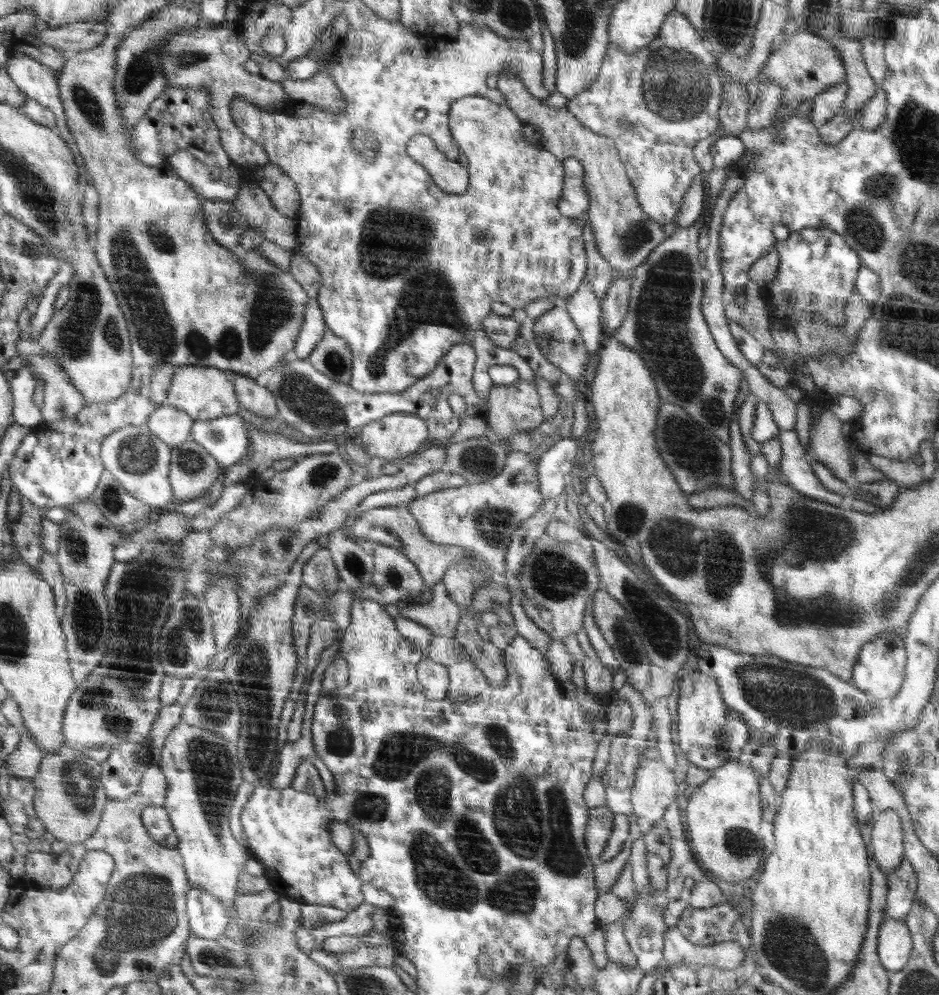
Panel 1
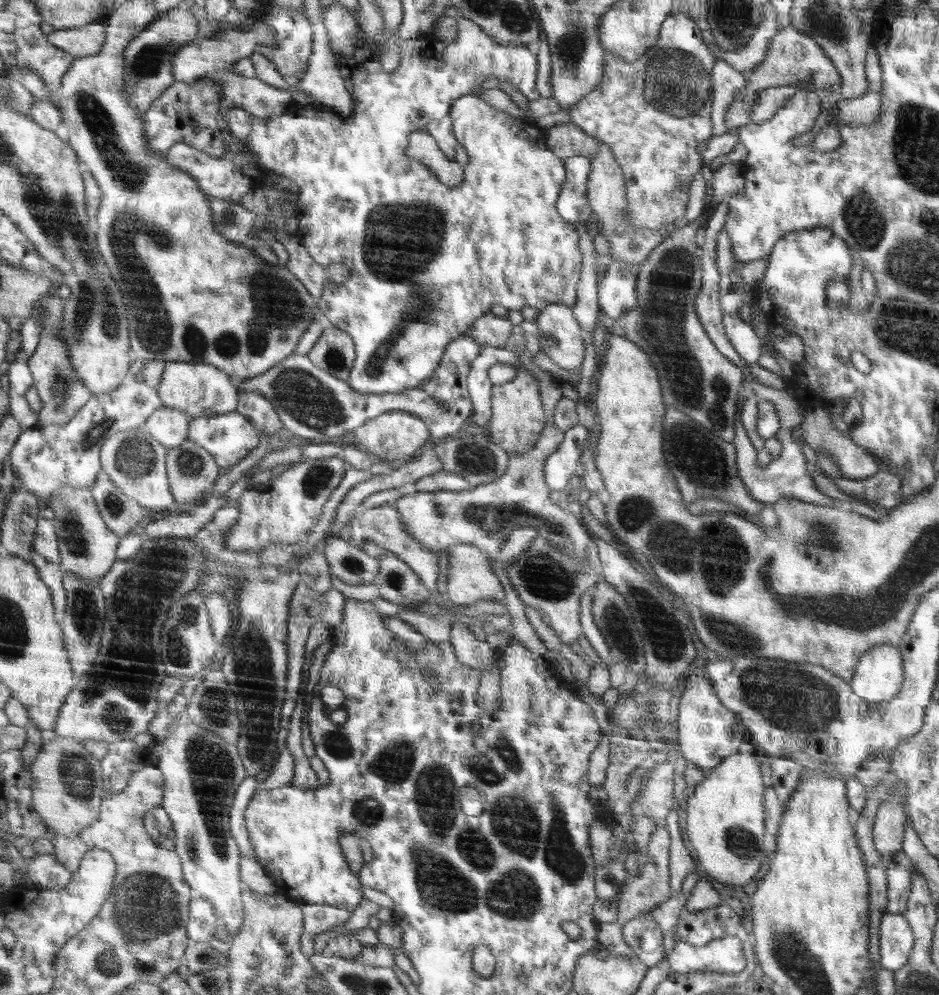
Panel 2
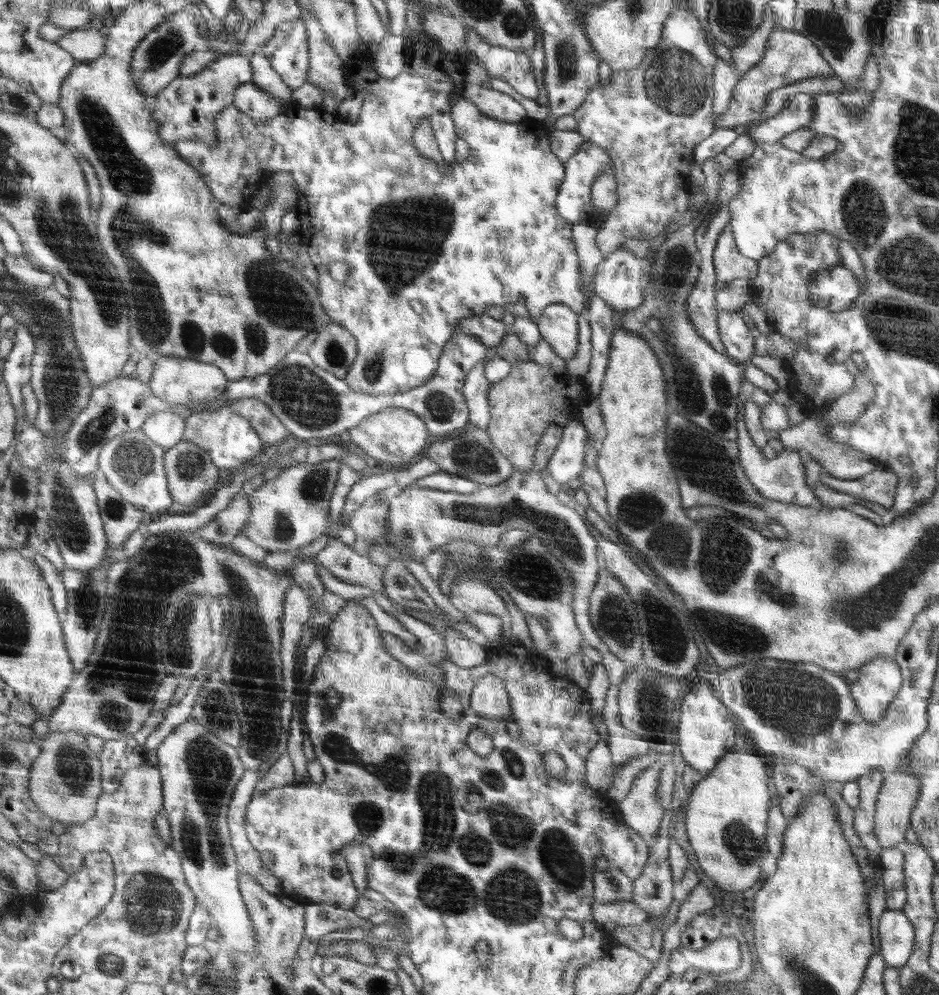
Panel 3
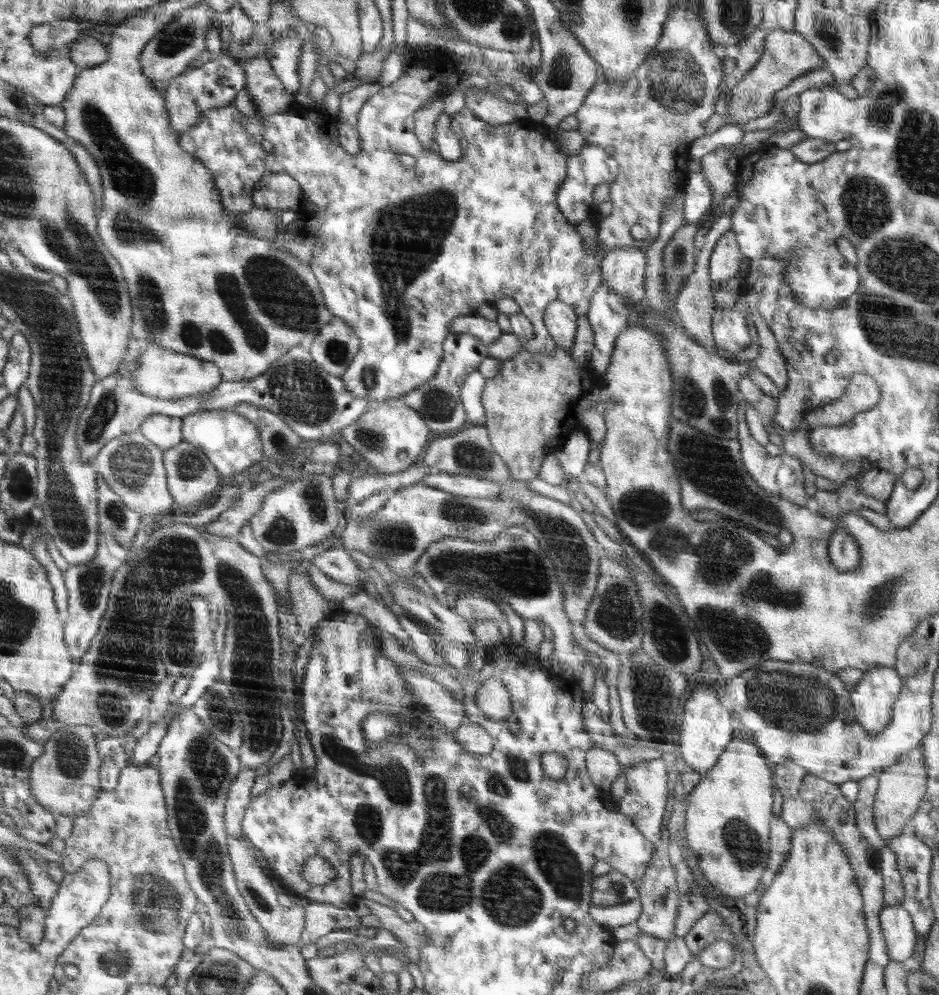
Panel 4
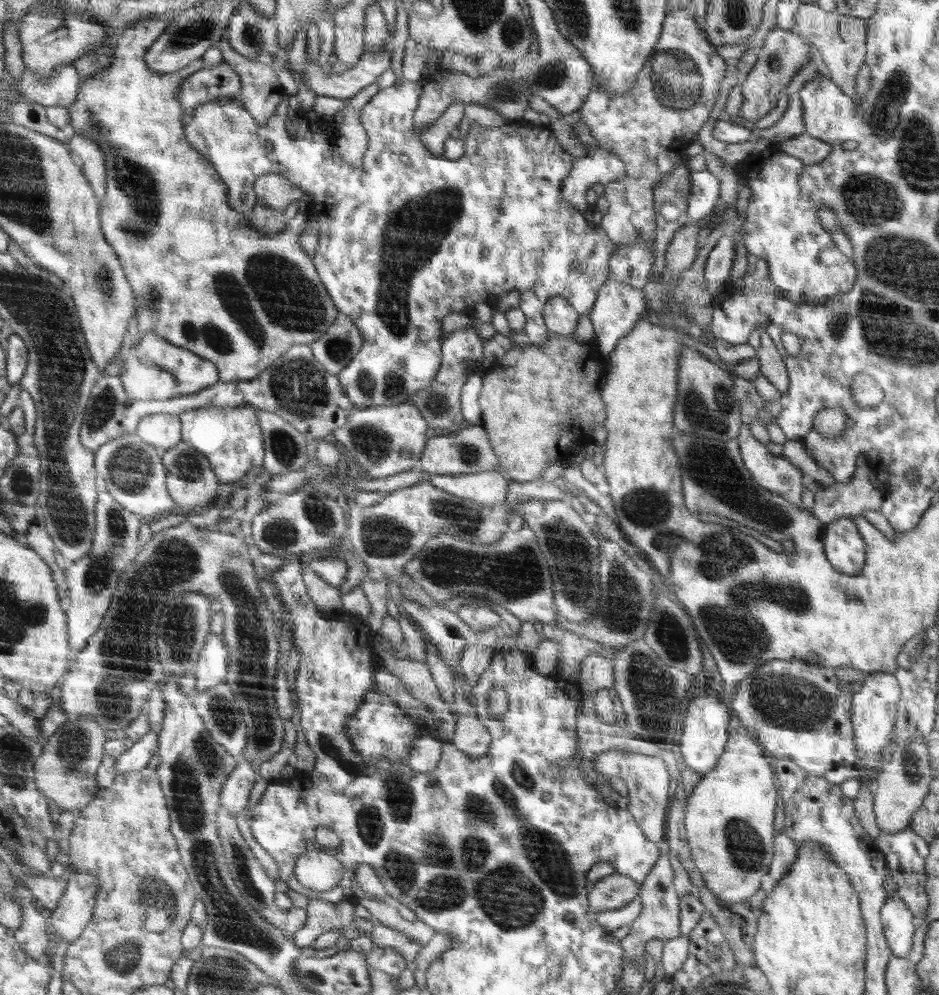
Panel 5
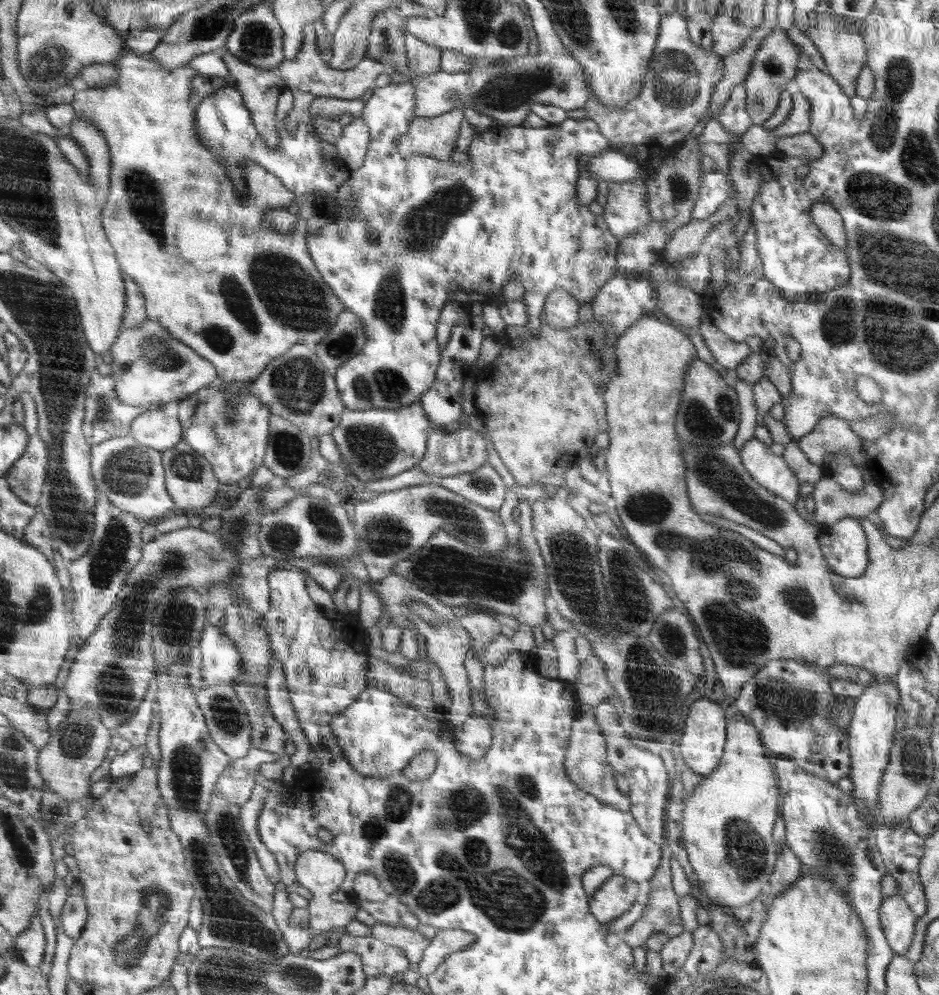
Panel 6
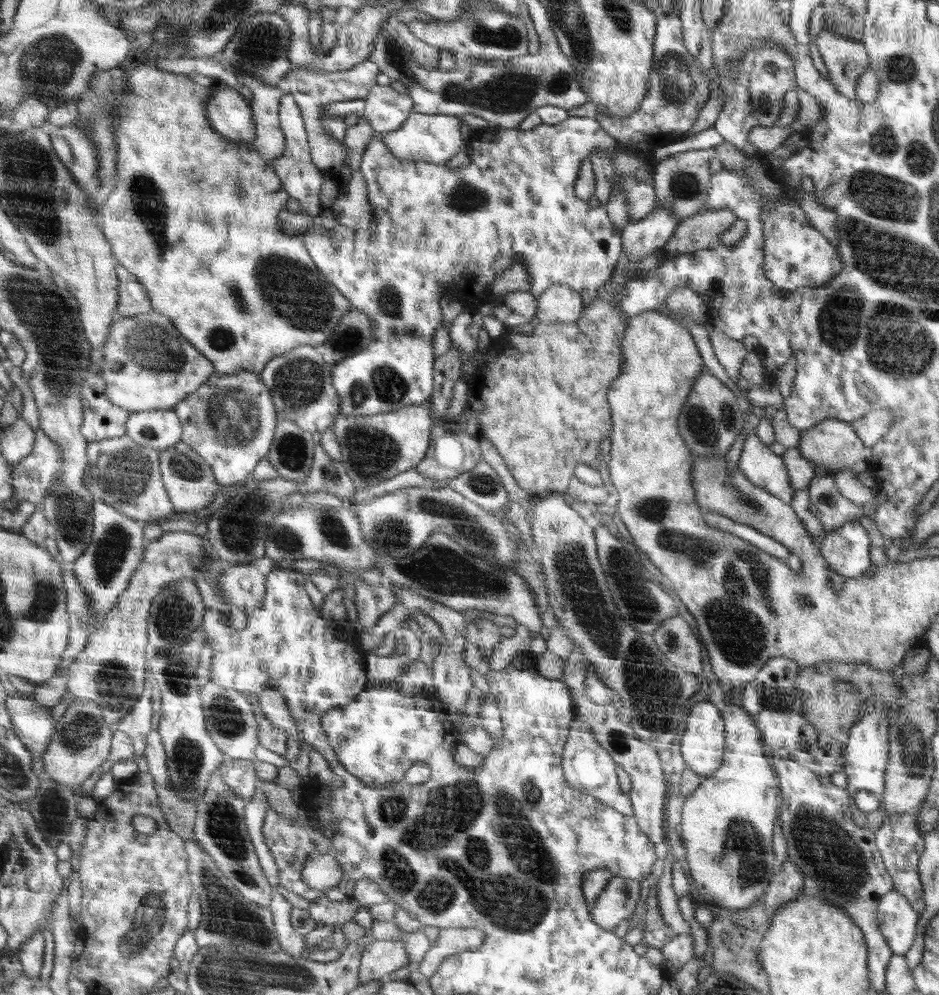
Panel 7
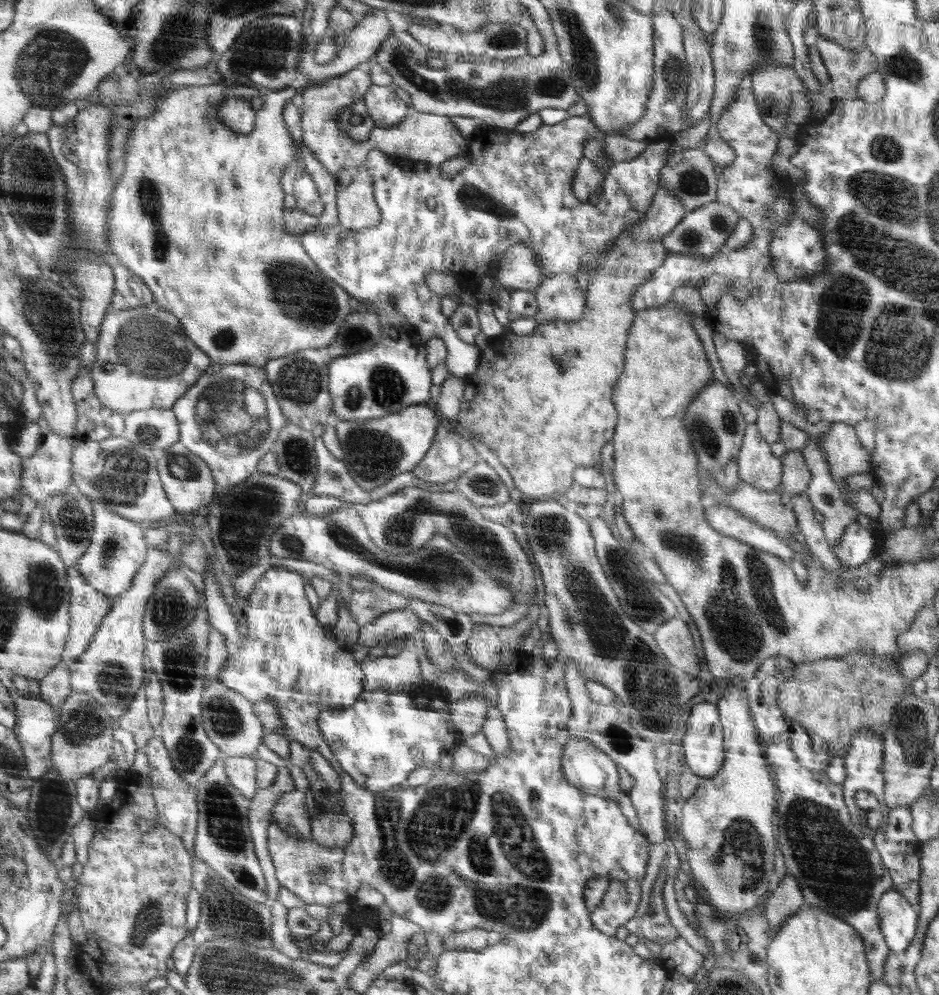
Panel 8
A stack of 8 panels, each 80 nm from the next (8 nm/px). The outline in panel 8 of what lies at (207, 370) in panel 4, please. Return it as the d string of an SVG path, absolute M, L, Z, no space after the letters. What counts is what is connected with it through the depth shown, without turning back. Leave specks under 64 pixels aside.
M156 302L144 304L132 310L108 311L107 320L102 324L103 332L96 340L96 359L89 367L87 374L95 381L95 392L104 406L116 413L127 416L138 410L152 408L172 409L174 402L202 376L202 373L212 364L203 350L184 332L179 318L171 312L160 308Z

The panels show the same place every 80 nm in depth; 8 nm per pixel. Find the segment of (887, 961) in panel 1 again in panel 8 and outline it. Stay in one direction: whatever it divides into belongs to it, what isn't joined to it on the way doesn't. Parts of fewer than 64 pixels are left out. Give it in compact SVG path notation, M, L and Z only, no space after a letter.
M890 890L879 899L877 913L886 944L893 953L901 955L910 946L917 929L917 906Z

